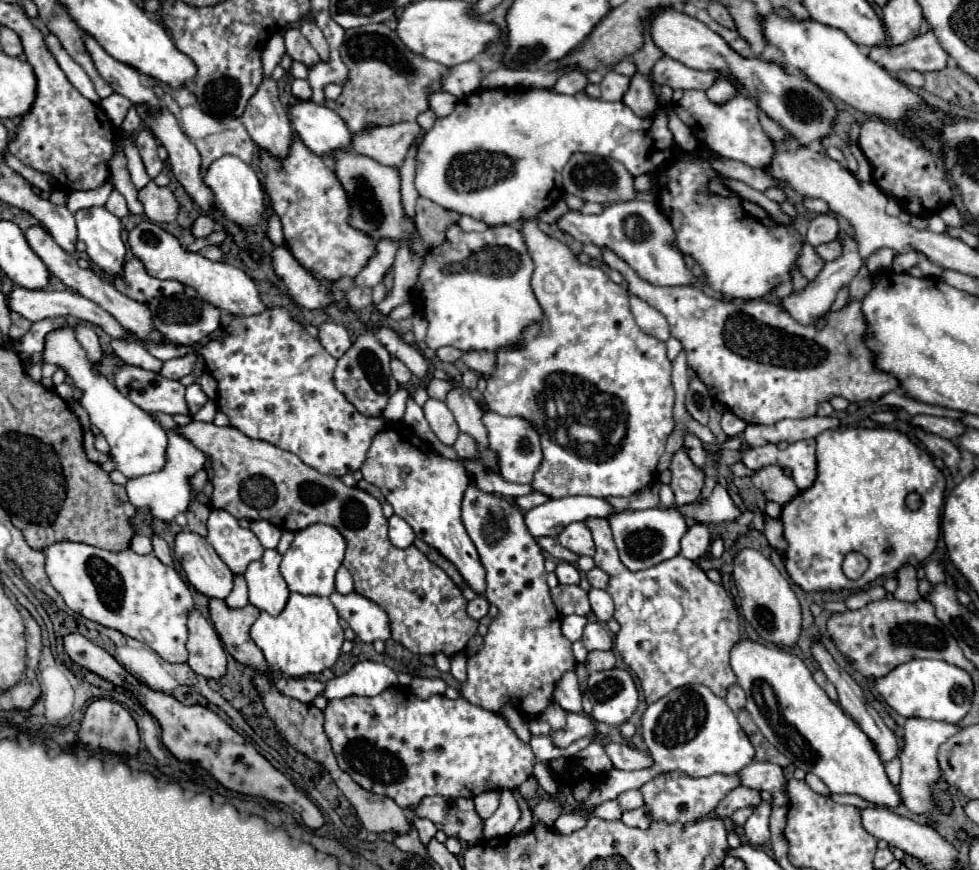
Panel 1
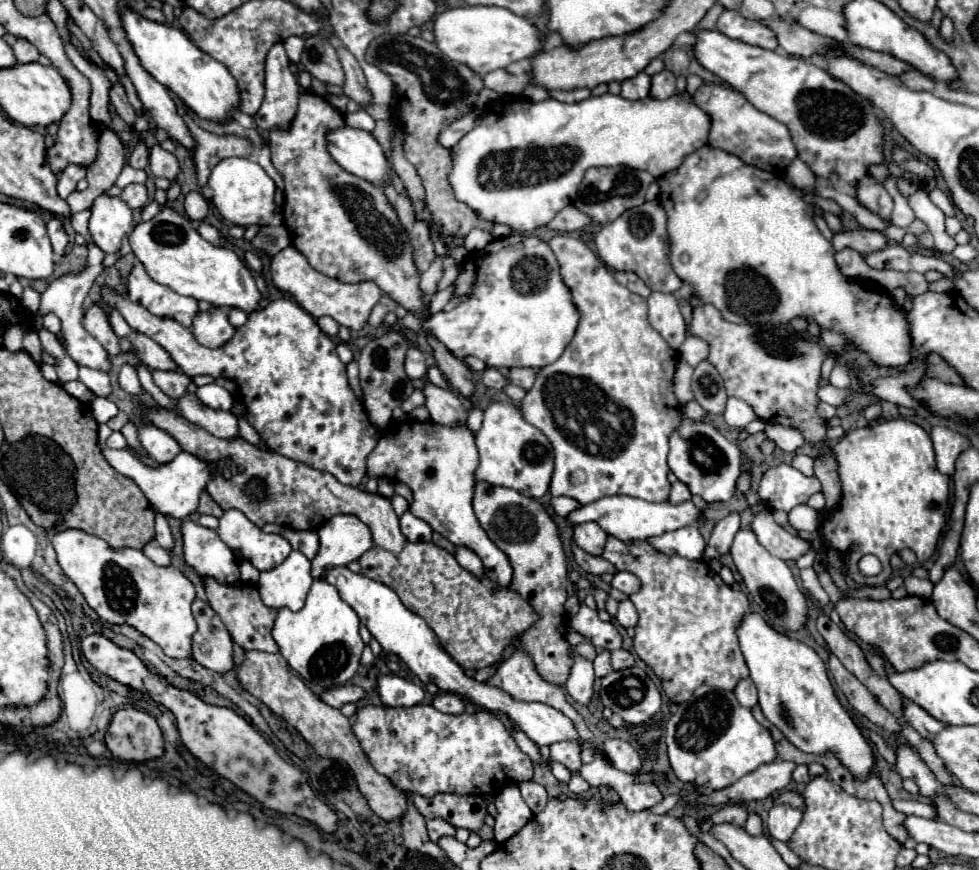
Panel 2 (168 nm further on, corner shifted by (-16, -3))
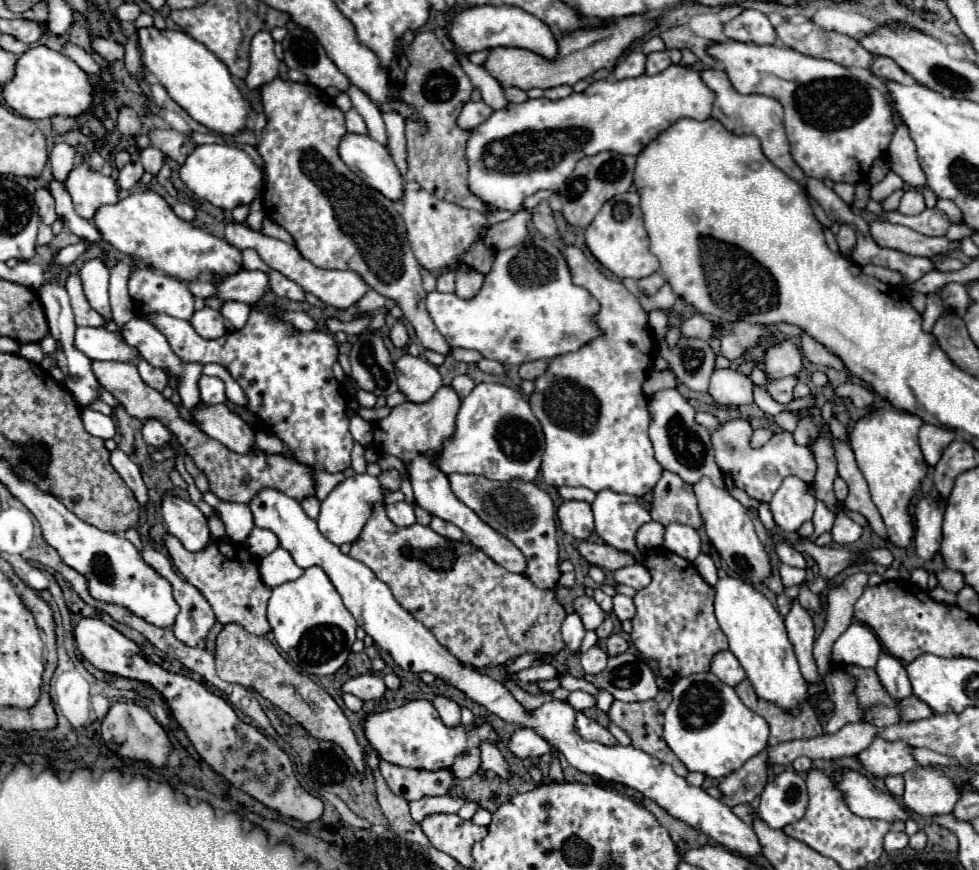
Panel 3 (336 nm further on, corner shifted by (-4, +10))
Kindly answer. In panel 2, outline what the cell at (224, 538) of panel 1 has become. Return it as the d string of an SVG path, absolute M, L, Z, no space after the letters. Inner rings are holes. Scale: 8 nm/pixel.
M226 510L216 532L230 546L230 550L240 552L260 572L276 568L292 552L292 546L286 538L262 532L258 526L248 522L240 510Z

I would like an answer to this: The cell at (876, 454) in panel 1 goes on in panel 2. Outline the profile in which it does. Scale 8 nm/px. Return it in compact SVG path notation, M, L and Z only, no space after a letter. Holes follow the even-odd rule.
M910 420L878 422L848 432L832 450L838 458L842 502L822 520L820 532L830 548L838 548L848 558L854 582L884 586L892 572L890 556L904 548L910 548L920 564L926 562L944 530L950 478L938 472L932 440L924 428ZM866 554L874 554L882 562L882 572L874 578L866 578L858 570L858 562Z

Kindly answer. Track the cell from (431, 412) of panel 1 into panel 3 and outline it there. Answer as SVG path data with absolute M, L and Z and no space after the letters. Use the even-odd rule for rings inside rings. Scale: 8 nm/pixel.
M408 353L396 361L396 377L398 389L412 403L430 401L442 387L442 377L438 369L424 357L412 357Z

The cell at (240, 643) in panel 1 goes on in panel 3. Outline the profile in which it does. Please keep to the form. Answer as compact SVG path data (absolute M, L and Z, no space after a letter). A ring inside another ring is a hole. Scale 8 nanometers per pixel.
M168 535L166 547L178 571L186 577L188 583L192 583L206 597L216 619L222 625L238 623L238 625L244 625L244 629L248 629L248 633L252 635L266 635L270 631L270 625L266 619L270 589L260 581L258 559L242 543L212 539L204 551L190 553L182 547L182 543L176 537Z

